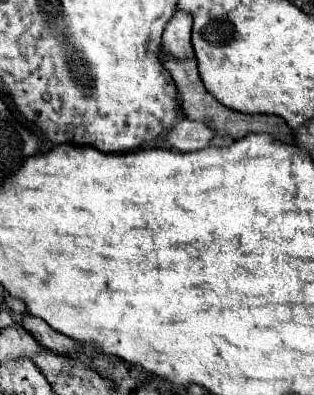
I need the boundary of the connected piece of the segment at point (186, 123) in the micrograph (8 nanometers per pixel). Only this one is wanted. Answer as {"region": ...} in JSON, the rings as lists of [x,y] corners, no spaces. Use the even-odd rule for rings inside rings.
{"region":[[[184,118],[168,132],[166,142],[180,152],[196,152],[206,148],[214,136],[216,132],[212,128],[206,128],[206,124]]]}

